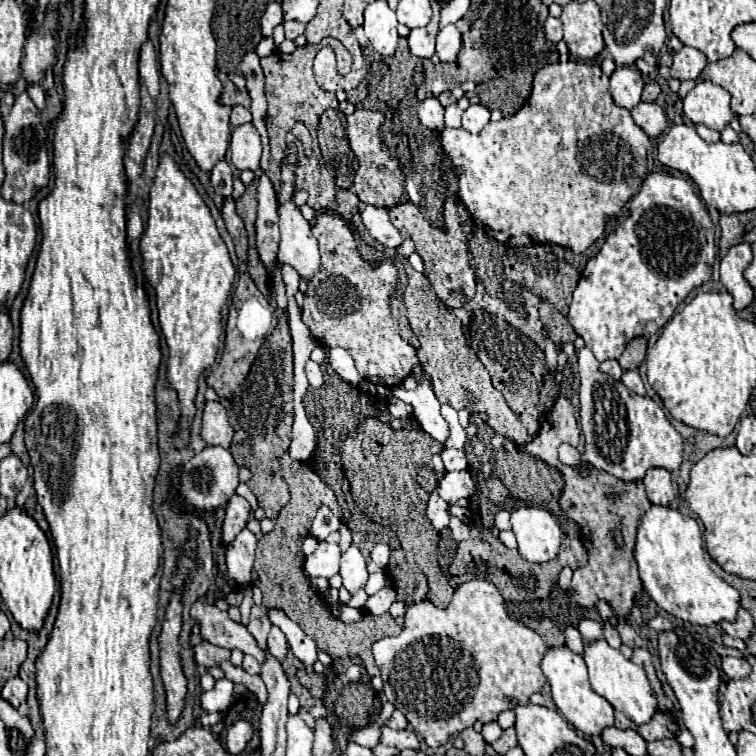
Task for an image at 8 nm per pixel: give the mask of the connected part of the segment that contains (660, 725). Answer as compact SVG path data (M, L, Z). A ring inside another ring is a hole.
M656 712L652 722L644 724L644 726L638 726L638 734L644 738L644 740L664 740L664 738L674 738L670 732L668 732L668 726L666 726L666 716L662 712Z

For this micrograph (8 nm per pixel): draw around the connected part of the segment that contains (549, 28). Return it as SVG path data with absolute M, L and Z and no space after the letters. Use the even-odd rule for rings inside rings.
M548 16L546 22L544 22L544 32L546 32L546 38L554 44L558 44L562 40L562 22L558 18L552 18Z

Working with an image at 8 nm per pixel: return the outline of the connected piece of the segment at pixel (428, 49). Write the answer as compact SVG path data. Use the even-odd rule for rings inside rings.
M438 14L432 18L432 22L424 28L414 28L408 34L408 48L418 58L430 58L434 54L434 42L438 34Z

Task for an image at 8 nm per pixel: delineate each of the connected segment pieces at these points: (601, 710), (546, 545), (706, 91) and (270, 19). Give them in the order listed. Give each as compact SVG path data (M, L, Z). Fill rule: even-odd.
M568 646L562 648L550 648L542 660L542 672L550 682L552 688L552 700L556 704L556 708L564 714L564 718L580 732L588 734L588 736L600 736L604 728L614 724L614 710L610 702L604 702L604 698L600 698L588 682L588 672L586 672L586 664L584 658L574 654L572 650L568 650Z
M518 508L512 512L512 532L518 538L518 552L528 562L548 562L558 556L562 530L548 510L544 508Z
M700 80L688 92L684 98L684 114L692 120L692 124L702 124L718 132L722 132L734 118L728 92L710 80Z
M270 2L262 20L260 20L260 30L266 38L272 38L272 30L282 22L282 8L276 2Z

